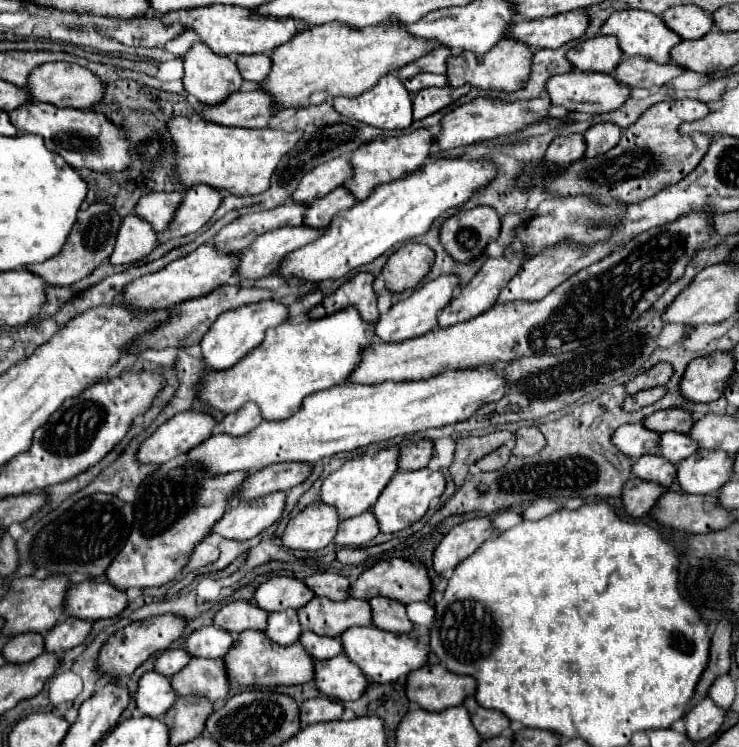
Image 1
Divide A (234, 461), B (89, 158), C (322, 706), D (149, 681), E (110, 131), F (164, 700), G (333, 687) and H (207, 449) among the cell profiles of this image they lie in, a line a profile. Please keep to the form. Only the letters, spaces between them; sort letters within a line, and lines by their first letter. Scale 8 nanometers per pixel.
A H
B E
C
D F
G

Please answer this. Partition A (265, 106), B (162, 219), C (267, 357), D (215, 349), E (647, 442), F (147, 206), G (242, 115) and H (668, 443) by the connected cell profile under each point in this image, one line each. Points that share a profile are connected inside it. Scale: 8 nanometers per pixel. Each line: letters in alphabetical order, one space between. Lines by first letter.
A G
B F
C
D
E
H

